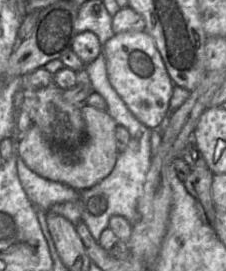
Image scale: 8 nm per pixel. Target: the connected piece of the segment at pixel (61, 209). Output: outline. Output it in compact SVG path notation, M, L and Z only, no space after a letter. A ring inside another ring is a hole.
M103 52L91 63L85 65L92 88L94 92L100 94L107 103L107 113L116 121L118 125L127 129L130 135L130 140L123 152L118 153L115 166L111 173L102 181L92 186L91 188L79 191L79 199L76 201L68 201L64 203L56 203L49 208L50 213L58 214L69 220L73 225L79 221L83 221L93 238L98 241L102 232L109 227L109 219L113 215L120 215L134 226L139 220L137 212L137 203L142 195L146 175L151 166L153 154L156 154L161 143L161 130L151 130L142 124L132 112L128 109L121 97L110 84L107 75L106 58ZM93 196L103 196L107 199L107 209L101 215L81 216L88 200Z

